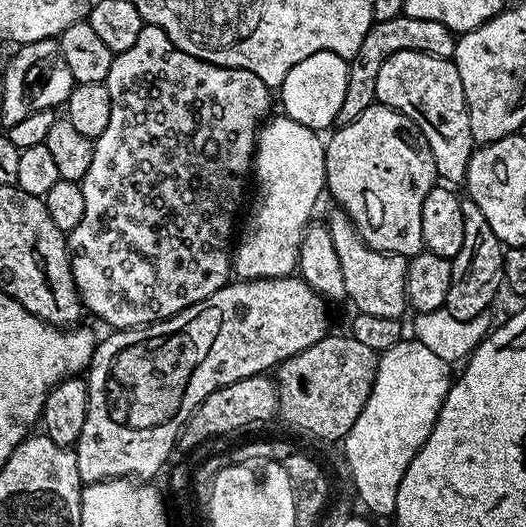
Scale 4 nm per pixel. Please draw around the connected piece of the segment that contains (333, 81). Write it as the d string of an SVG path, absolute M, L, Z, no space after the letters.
M316 52L311 54L311 58L303 58L303 62L291 66L280 86L284 115L314 130L332 129L339 114L339 106L343 106L343 98L347 94L348 73L349 61L334 52Z

